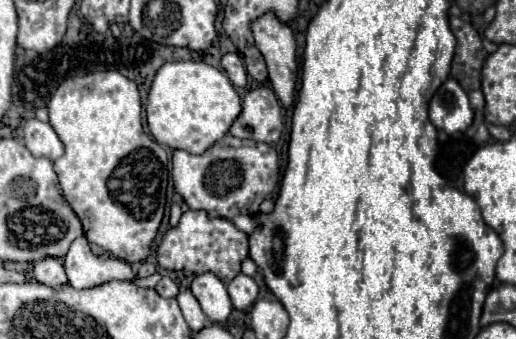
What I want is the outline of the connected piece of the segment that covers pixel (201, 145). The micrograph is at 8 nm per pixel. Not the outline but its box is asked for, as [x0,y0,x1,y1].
[146,60,242,154]

